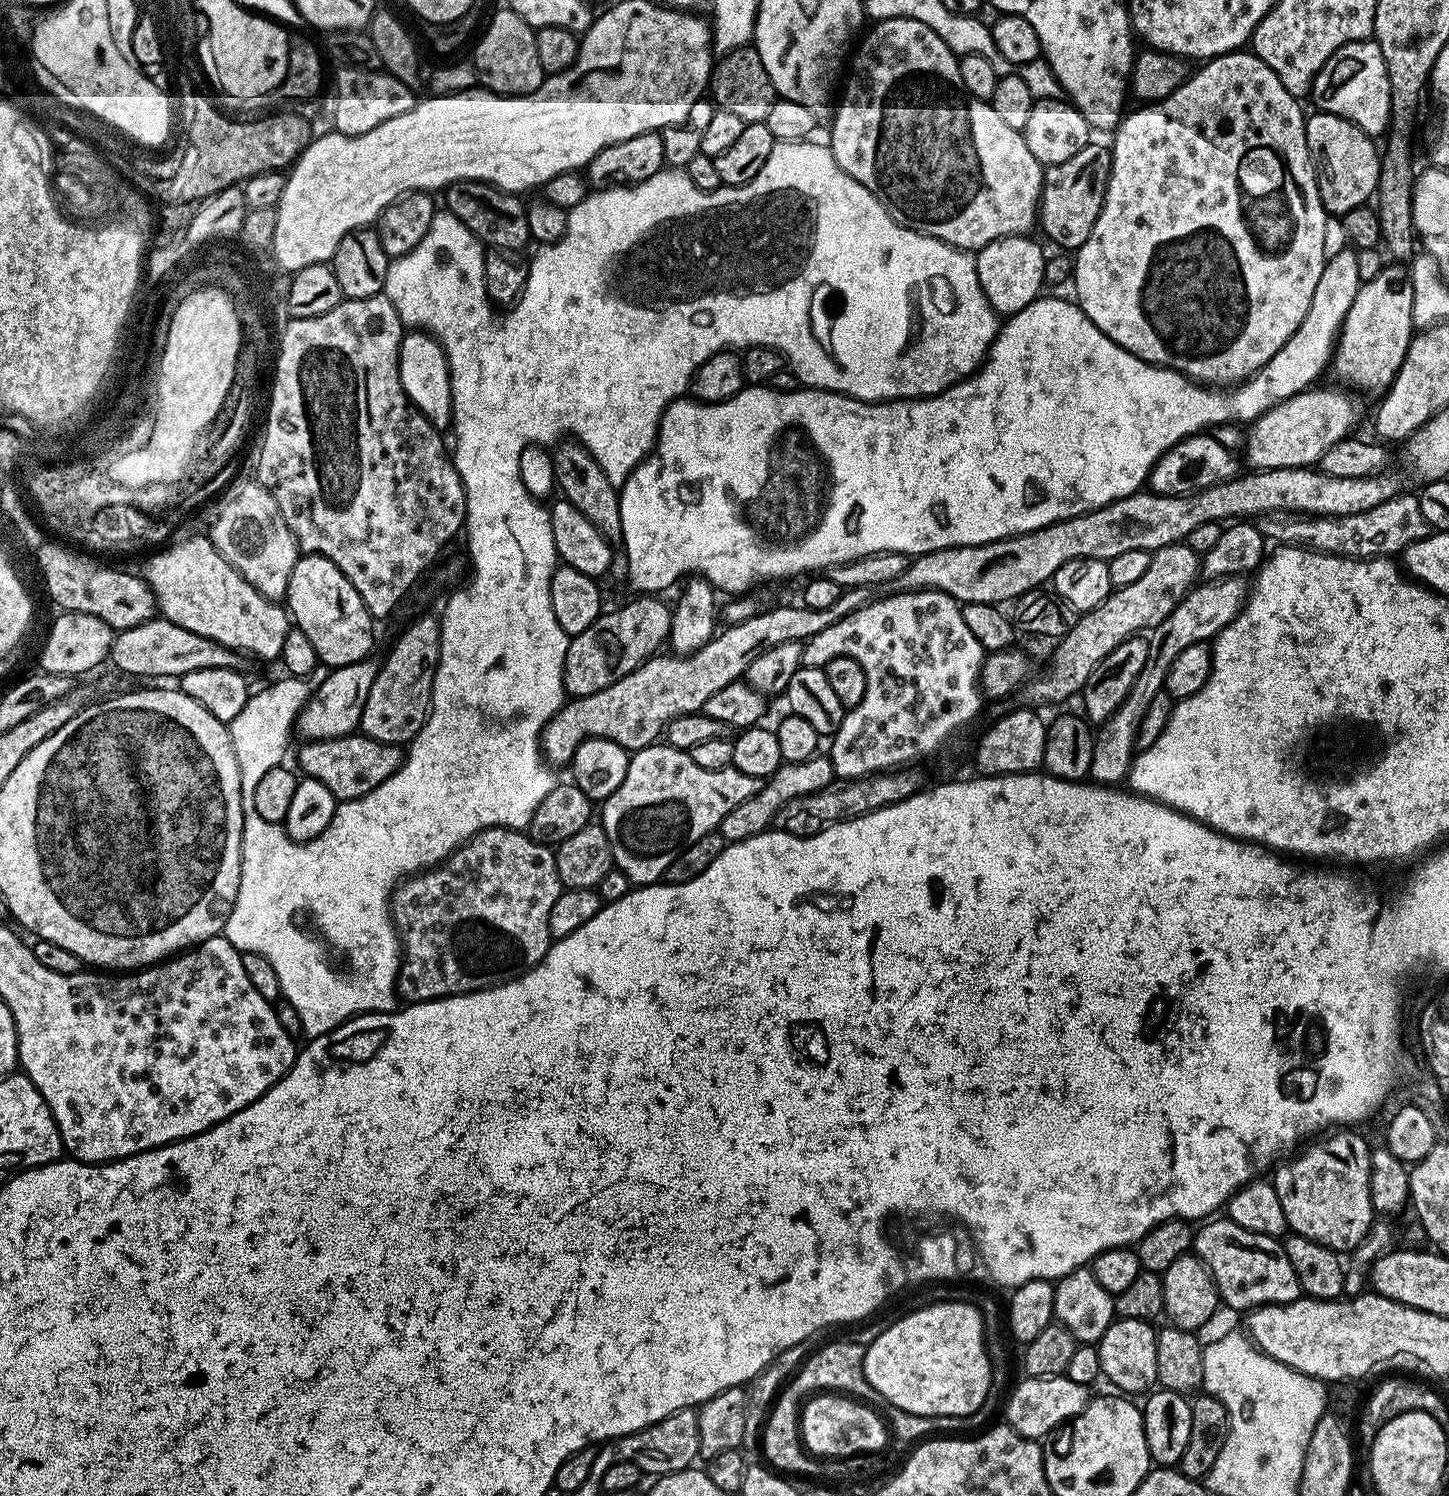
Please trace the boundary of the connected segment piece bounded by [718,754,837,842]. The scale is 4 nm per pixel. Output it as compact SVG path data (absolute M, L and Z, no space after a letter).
M817 754L811 756L806 762L794 762L793 764L781 764L780 769L761 783L760 789L746 802L734 806L726 818L722 818L718 829L720 837L726 842L745 840L756 836L760 832L767 832L773 827L777 814L786 807L791 800L800 800L812 792L822 790L837 779L836 771L831 759L827 755Z

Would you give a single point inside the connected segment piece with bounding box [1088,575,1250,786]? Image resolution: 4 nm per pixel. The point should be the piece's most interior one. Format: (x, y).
(1206, 610)

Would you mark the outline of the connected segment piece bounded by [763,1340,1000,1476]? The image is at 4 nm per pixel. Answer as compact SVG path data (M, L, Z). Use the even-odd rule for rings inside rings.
M836 1340L833 1344L818 1349L801 1366L800 1373L792 1380L792 1385L785 1392L783 1389L779 1393L778 1399L775 1401L777 1404L773 1406L772 1413L768 1416L768 1425L764 1428L765 1458L763 1457L763 1459L773 1469L784 1474L797 1472L800 1476L815 1474L816 1464L818 1464L817 1457L807 1451L802 1443L800 1426L802 1403L800 1404L800 1399L803 1396L809 1395L808 1397L811 1397L813 1394L823 1393L825 1390L832 1394L847 1394L849 1397L859 1400L860 1403L867 1404L869 1408L873 1408L884 1417L885 1421L894 1429L895 1435L897 1432L902 1439L912 1440L911 1442L919 1441L929 1434L936 1438L943 1437L945 1434L972 1434L983 1429L989 1423L987 1420L992 1416L991 1404L996 1404L1000 1400L999 1391L996 1390L989 1392L987 1402L977 1412L971 1412L968 1416L911 1416L906 1410L894 1407L889 1400L882 1398L882 1394L878 1394L878 1390L874 1390L874 1386L870 1386L870 1382L865 1378L864 1349L865 1345L859 1344L856 1340Z

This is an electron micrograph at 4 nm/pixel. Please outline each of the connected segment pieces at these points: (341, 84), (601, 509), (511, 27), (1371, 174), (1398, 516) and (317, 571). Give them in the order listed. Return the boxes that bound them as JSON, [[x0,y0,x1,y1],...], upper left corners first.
[[332,67,417,136],[551,442,622,542],[474,7,546,96],[1304,110,1380,218],[1255,494,1430,558],[286,554,374,668]]

